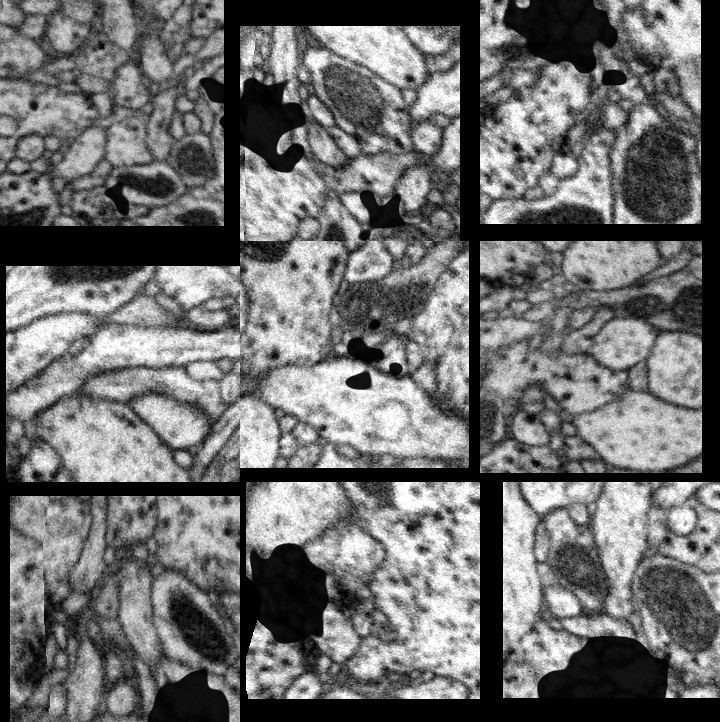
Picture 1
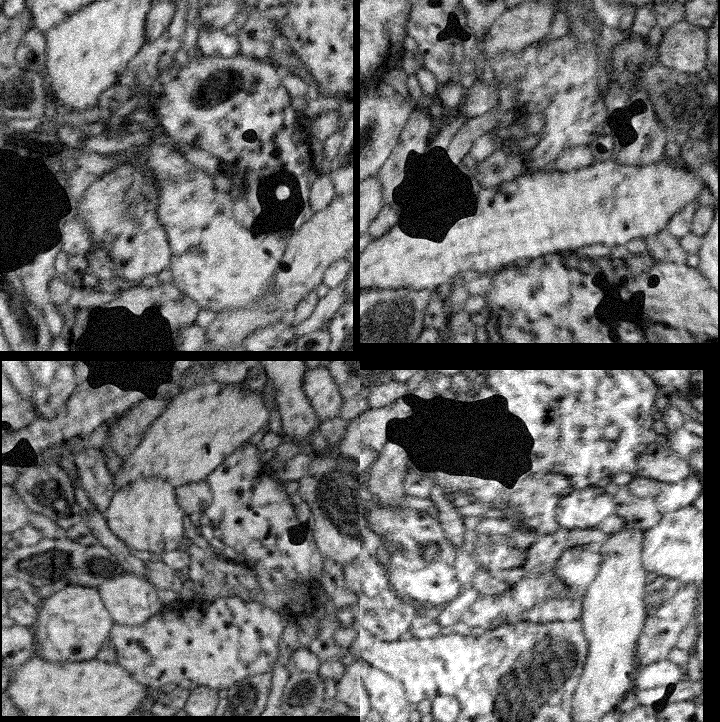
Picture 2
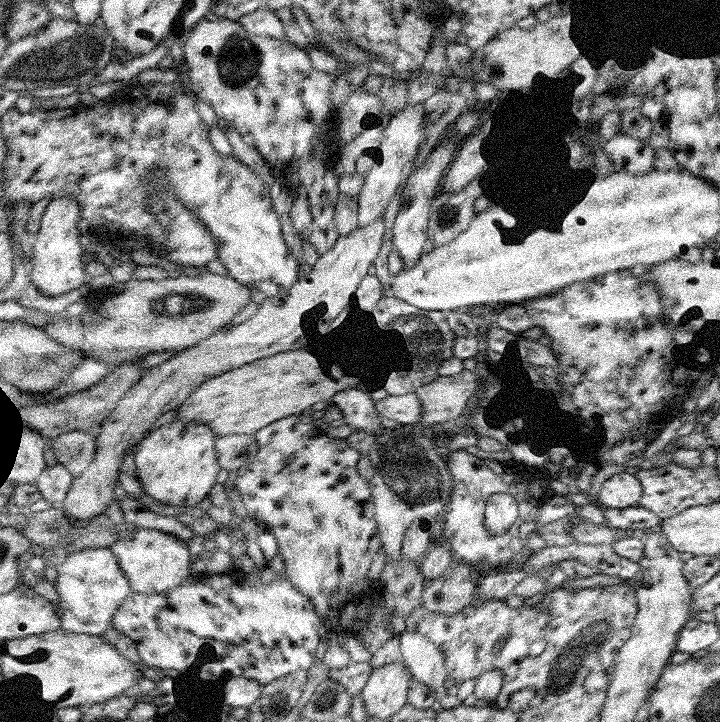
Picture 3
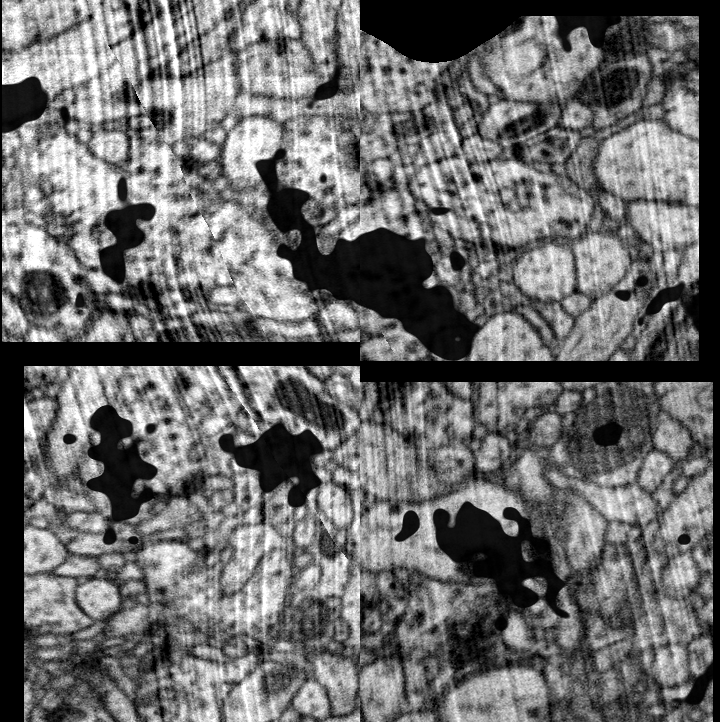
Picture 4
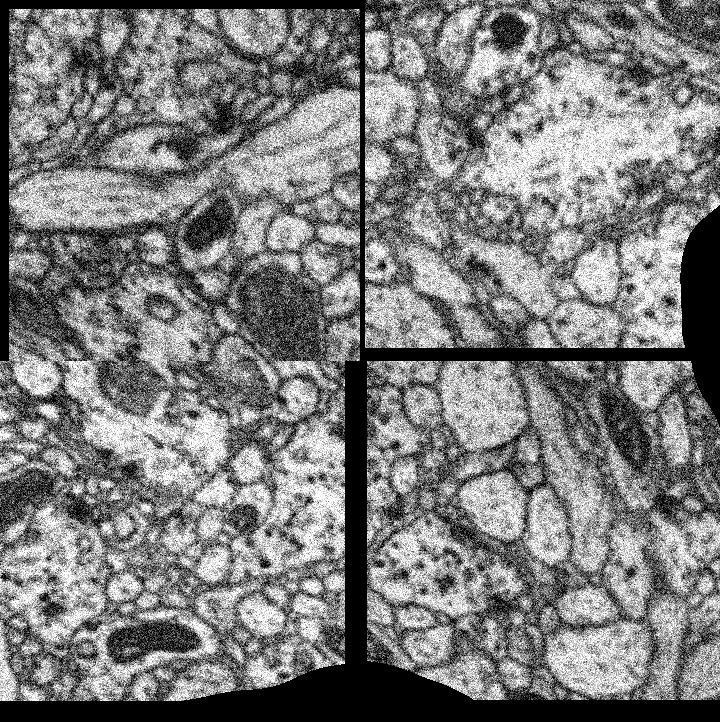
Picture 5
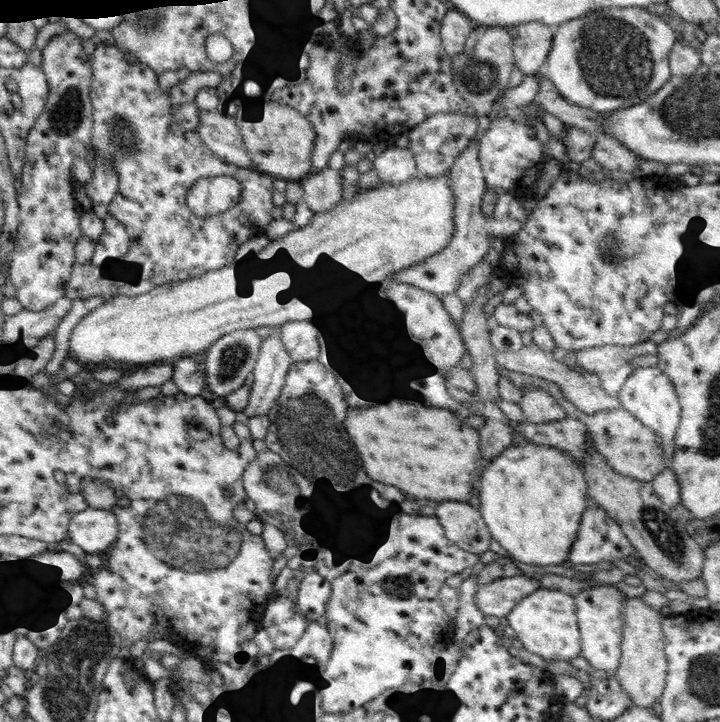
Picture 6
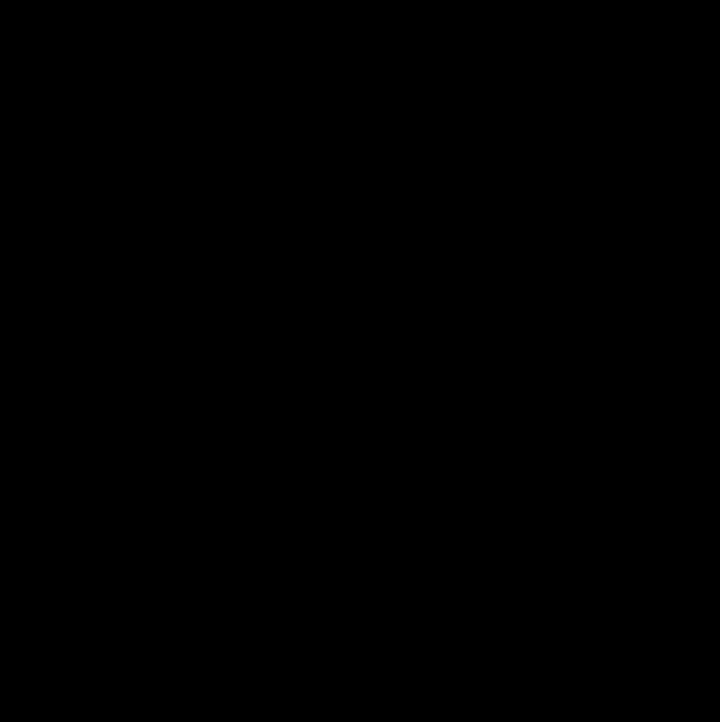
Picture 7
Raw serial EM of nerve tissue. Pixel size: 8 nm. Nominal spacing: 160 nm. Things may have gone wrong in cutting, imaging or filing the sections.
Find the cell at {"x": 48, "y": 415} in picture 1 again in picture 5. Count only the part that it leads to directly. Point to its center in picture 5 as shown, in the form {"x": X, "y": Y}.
{"x": 419, "y": 342}

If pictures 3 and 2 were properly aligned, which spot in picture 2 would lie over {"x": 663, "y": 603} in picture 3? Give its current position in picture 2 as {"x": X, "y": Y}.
{"x": 614, "y": 641}

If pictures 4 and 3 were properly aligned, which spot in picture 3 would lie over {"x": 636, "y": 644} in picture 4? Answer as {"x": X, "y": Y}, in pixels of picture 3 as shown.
{"x": 385, "y": 130}

